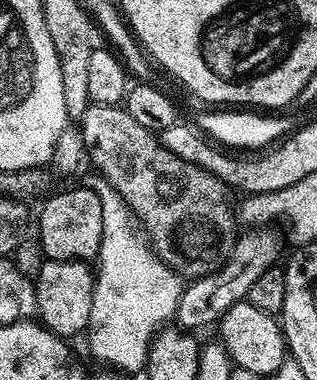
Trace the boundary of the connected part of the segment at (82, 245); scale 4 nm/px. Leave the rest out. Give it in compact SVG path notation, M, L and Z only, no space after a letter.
M87 187L64 189L40 209L39 248L49 261L87 261L100 256L102 243L102 199Z

